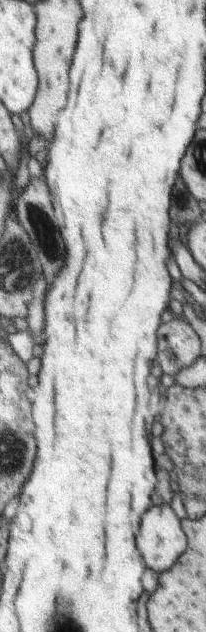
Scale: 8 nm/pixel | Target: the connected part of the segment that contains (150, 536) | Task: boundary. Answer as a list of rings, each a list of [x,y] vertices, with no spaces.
[[[170,503],[164,506],[152,506],[150,510],[146,510],[146,518],[142,518],[138,532],[136,532],[136,546],[138,550],[142,550],[142,558],[146,558],[146,568],[154,570],[154,572],[162,572],[168,570],[176,558],[182,554],[182,550],[186,548],[186,538],[178,526],[180,520],[174,514]]]

